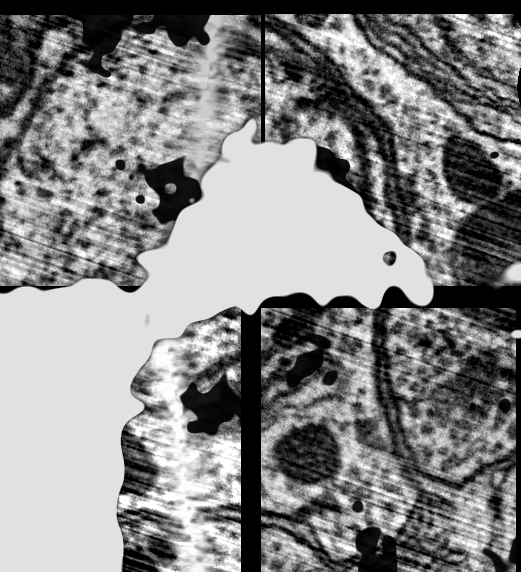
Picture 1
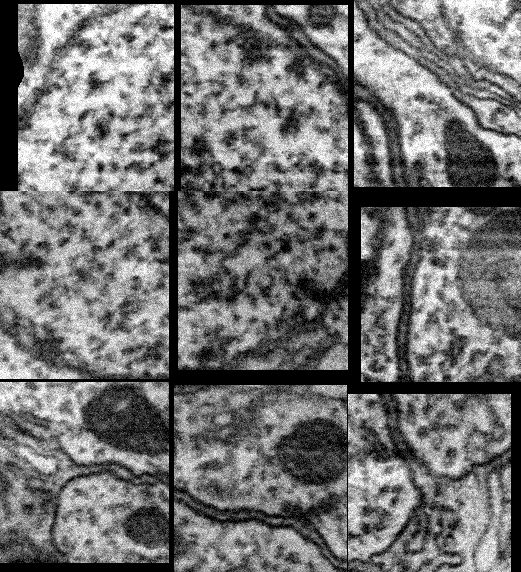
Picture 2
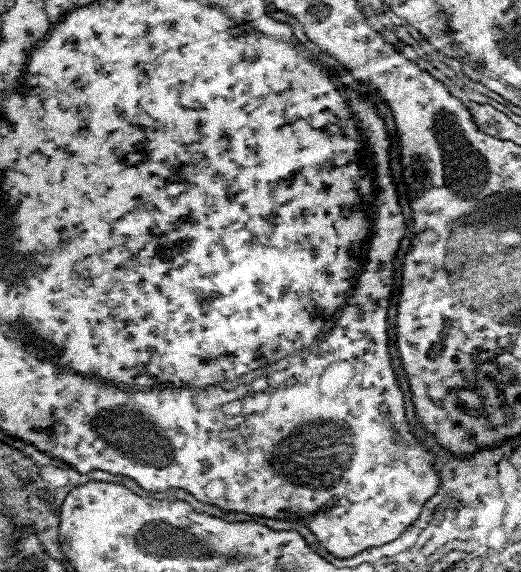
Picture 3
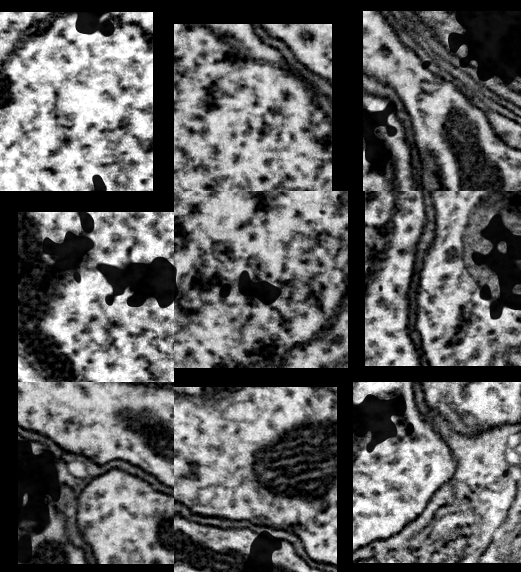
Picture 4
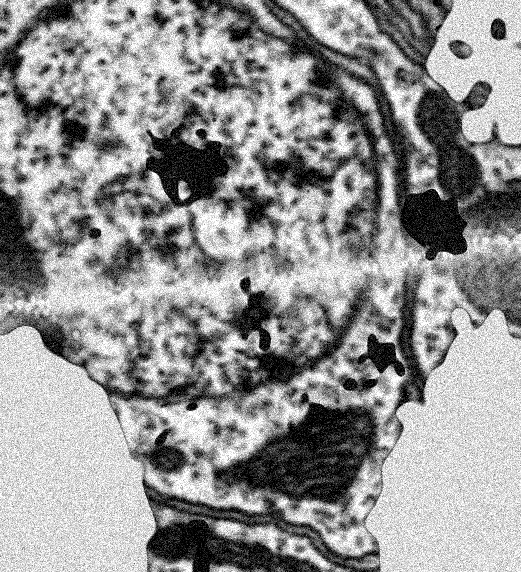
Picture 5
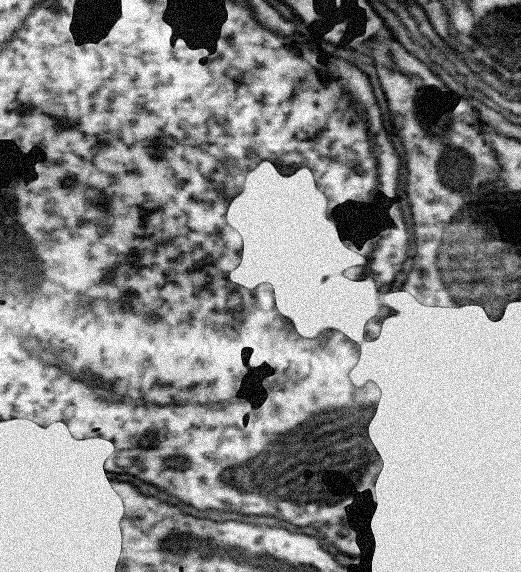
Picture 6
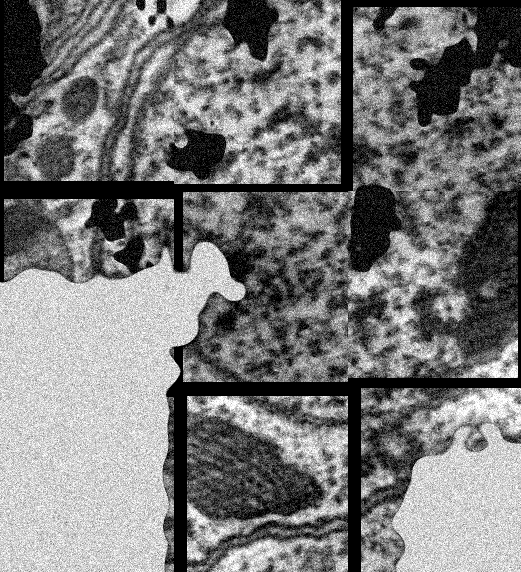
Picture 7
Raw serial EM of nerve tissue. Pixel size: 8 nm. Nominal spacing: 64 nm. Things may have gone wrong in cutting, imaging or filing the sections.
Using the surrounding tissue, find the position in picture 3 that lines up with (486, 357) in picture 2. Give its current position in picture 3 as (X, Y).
(473, 341)

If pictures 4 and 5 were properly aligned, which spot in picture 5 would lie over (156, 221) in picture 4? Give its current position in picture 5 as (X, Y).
(131, 201)

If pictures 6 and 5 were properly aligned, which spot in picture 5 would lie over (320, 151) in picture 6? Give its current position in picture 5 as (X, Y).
(324, 154)

